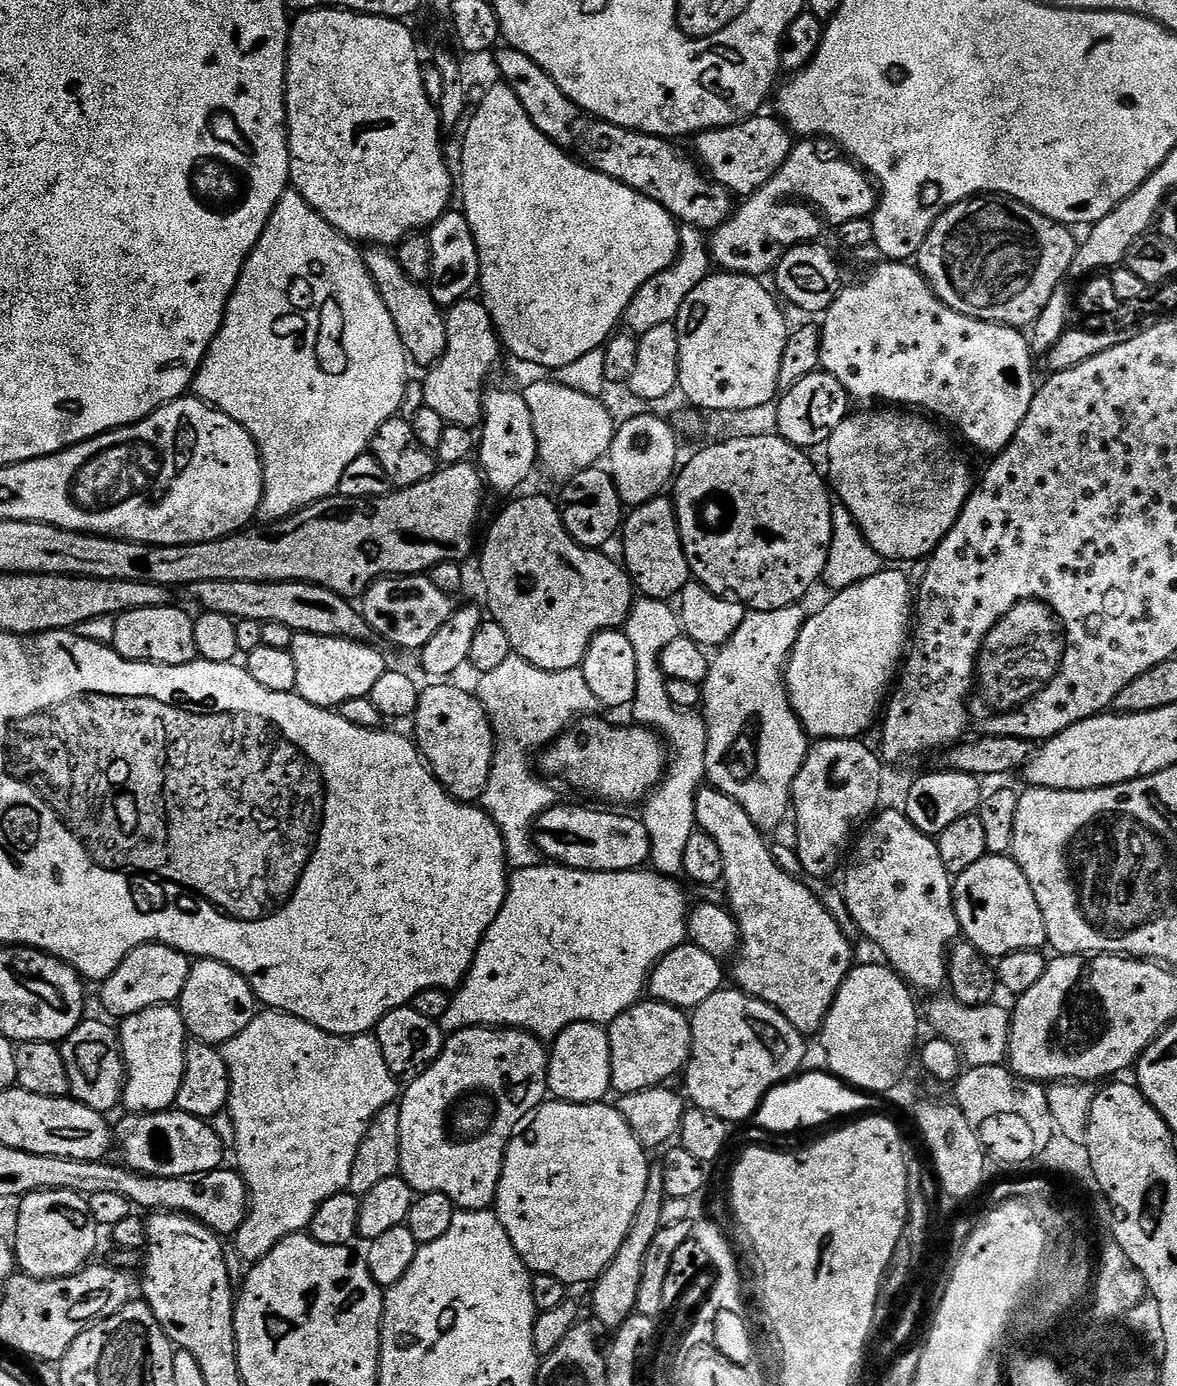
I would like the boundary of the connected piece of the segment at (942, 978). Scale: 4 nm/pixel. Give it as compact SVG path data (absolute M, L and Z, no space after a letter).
M903 810L884 812L881 816L880 814L881 812L863 829L863 831L865 830L864 837L861 838L860 845L856 848L856 865L849 870L848 877L844 880L844 904L848 907L848 912L852 915L853 922L864 931L865 938L873 940L873 942L880 947L881 954L885 956L883 959L887 961L892 971L899 974L913 989L919 990L919 988L921 988L924 992L930 992L928 994L936 994L943 989L940 988L943 984L945 987L945 985L949 983L950 949L957 943L958 937L961 935L960 923L956 917L956 907L952 901L954 880L942 862L942 854L938 850L936 840L933 839L933 837L922 834L922 830L918 830L918 826L914 826L914 822L910 822L910 818L906 818Z

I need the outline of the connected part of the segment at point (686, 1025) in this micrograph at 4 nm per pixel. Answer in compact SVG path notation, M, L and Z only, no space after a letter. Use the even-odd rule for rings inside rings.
M641 999L639 1004L618 1014L607 1029L612 1086L620 1094L667 1085L671 1076L679 1077L685 1071L692 1055L691 1019L685 1009L663 1004L661 1000Z

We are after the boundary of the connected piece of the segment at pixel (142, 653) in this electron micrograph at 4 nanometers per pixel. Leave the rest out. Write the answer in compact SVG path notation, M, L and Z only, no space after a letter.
M177 606L167 608L147 608L130 610L115 617L112 628L111 647L127 660L137 660L143 664L169 664L182 666L197 659L194 646L194 620Z

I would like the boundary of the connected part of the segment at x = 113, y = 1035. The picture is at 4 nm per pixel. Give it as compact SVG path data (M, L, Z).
M85 1018L80 1025L74 1029L68 1037L59 1045L62 1054L62 1062L66 1062L66 1074L70 1074L70 1086L68 1087L71 1099L90 1106L90 1110L98 1110L105 1114L112 1114L117 1107L121 1107L124 1098L124 1077L126 1069L124 1066L124 1055L120 1049L120 1034L115 1027L107 1024L109 1021L91 1020Z

